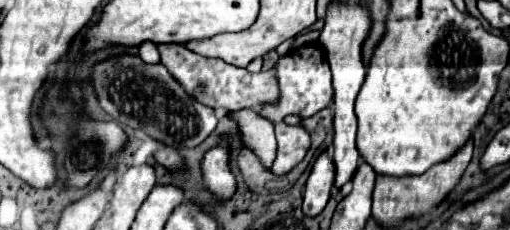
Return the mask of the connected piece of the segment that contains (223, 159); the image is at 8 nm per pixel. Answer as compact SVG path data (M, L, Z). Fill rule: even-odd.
M225 141L205 153L203 181L207 189L221 199L229 199L235 193L235 175L229 171L229 149Z

